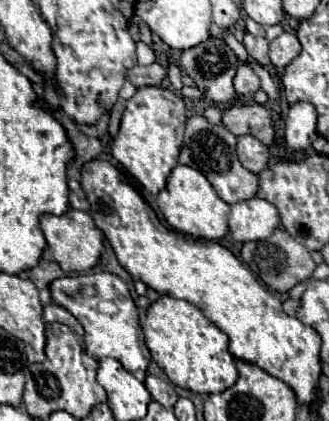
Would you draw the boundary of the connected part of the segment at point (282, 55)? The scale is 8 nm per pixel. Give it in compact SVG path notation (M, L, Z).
M284 32L270 42L268 56L276 68L286 68L300 54L300 50L302 50L302 46L300 46L298 38L290 32Z

